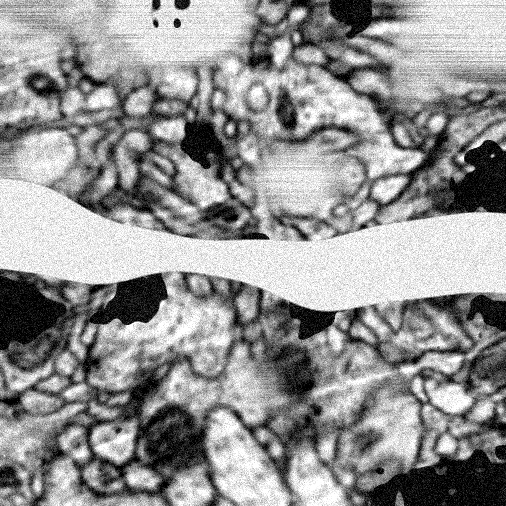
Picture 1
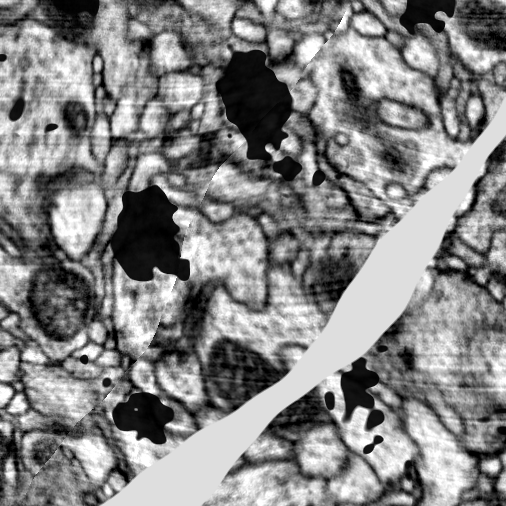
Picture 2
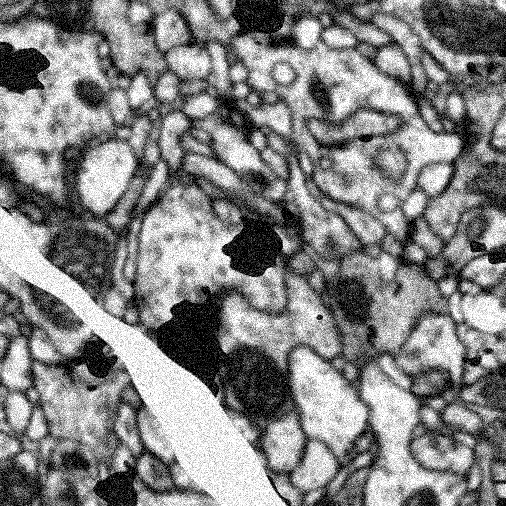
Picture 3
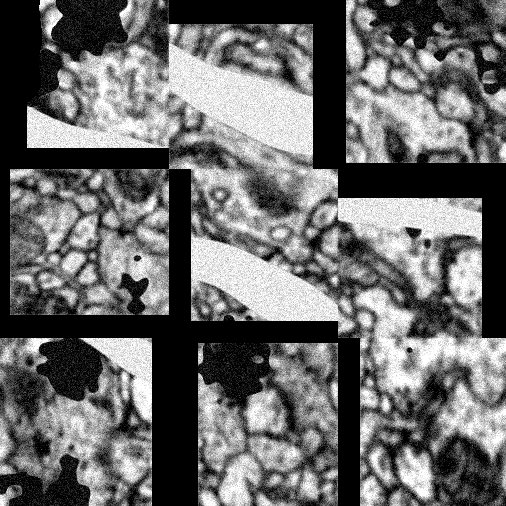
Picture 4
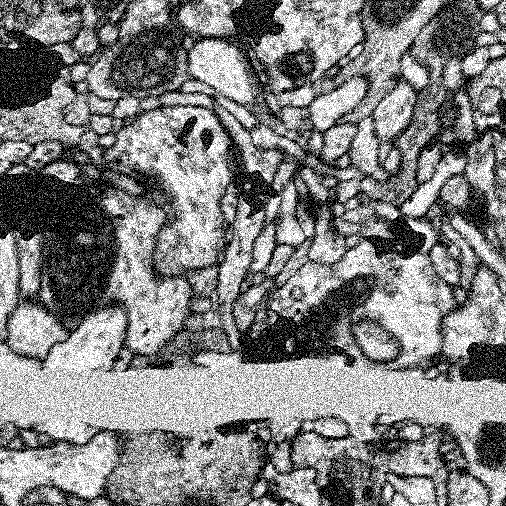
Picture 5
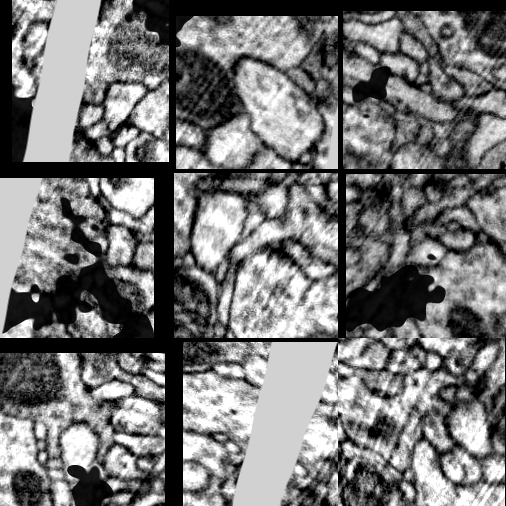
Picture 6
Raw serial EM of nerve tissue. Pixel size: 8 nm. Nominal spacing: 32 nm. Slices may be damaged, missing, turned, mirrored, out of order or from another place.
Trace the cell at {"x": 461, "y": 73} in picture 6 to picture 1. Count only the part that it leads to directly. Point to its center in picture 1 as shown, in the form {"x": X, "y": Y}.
{"x": 319, "y": 234}

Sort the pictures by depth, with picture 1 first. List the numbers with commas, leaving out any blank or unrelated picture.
1, 3, 2, 4, 5, 6

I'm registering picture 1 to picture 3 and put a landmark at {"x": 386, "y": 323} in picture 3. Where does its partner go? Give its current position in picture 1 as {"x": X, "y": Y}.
{"x": 333, "y": 400}

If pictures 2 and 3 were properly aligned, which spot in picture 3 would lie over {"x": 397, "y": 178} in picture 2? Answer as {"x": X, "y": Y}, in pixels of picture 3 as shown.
{"x": 386, "y": 187}

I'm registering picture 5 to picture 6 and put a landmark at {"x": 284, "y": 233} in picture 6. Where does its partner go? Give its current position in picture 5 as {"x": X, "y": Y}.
{"x": 245, "y": 154}

